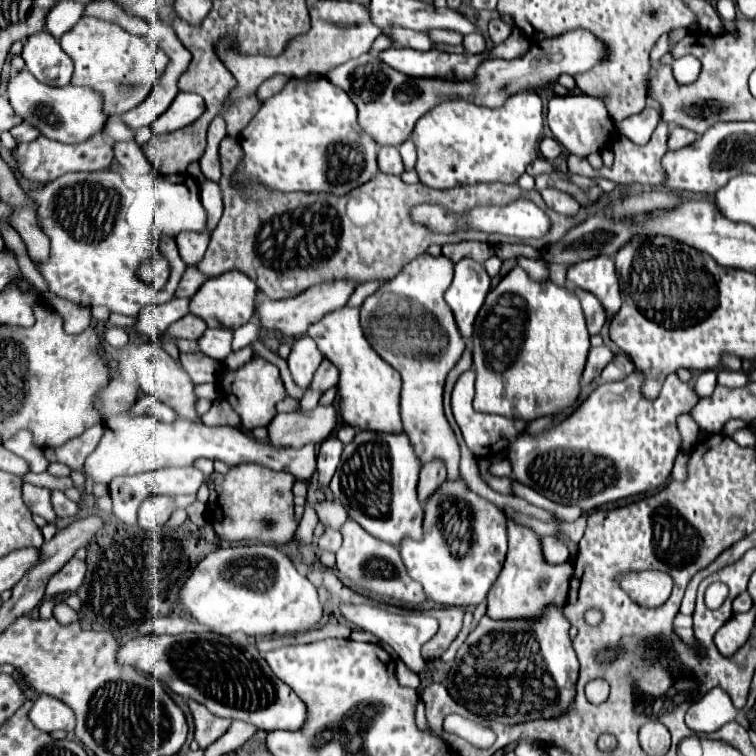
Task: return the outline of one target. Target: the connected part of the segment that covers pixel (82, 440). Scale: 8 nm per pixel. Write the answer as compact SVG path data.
M96 423L90 429L86 429L80 437L72 439L70 443L66 443L64 447L58 449L46 449L46 459L48 461L58 461L68 465L74 471L84 471L84 461L86 457L96 449L100 437L104 433L104 425Z

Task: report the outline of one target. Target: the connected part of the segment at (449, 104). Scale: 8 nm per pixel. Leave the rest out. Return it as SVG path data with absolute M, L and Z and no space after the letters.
M534 91L512 95L500 109L478 107L462 99L444 101L424 113L412 131L410 139L418 149L418 179L432 189L492 181L514 183L526 167L538 159L542 129L542 99Z

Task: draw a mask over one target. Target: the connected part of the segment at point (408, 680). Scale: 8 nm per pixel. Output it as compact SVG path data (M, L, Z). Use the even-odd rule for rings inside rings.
M402 661L396 663L396 677L398 677L400 685L412 687L412 689L416 689L416 687L420 685L420 677L418 677L414 671L410 671Z

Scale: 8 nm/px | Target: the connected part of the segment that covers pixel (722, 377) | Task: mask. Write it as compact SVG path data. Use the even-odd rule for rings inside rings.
M728 369L718 371L718 385L722 387L740 387L746 383L748 383L748 377L740 371L728 371Z

